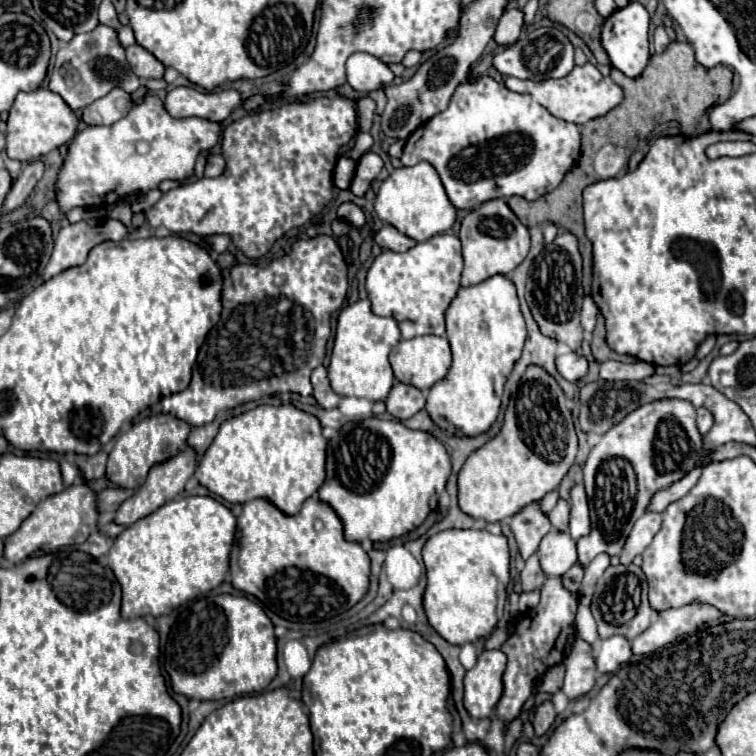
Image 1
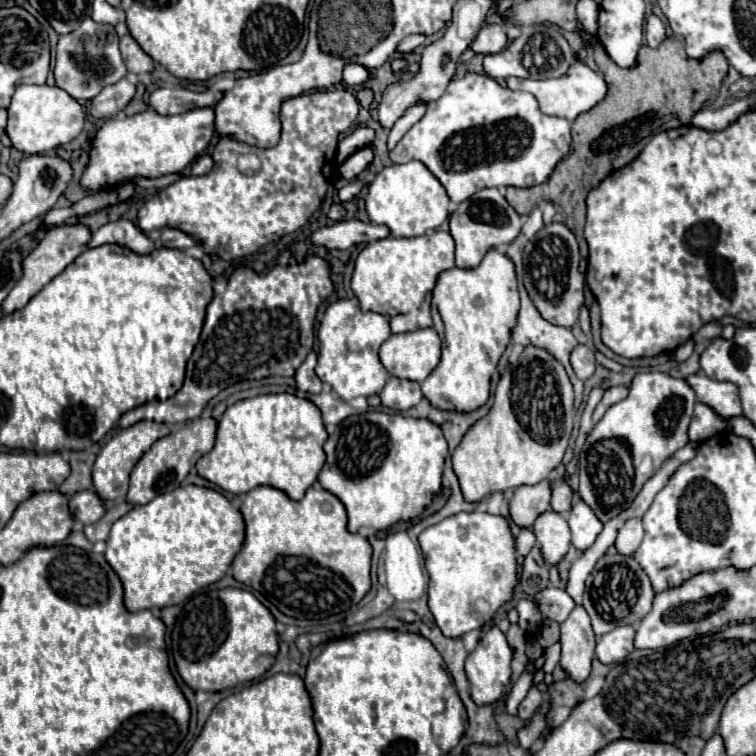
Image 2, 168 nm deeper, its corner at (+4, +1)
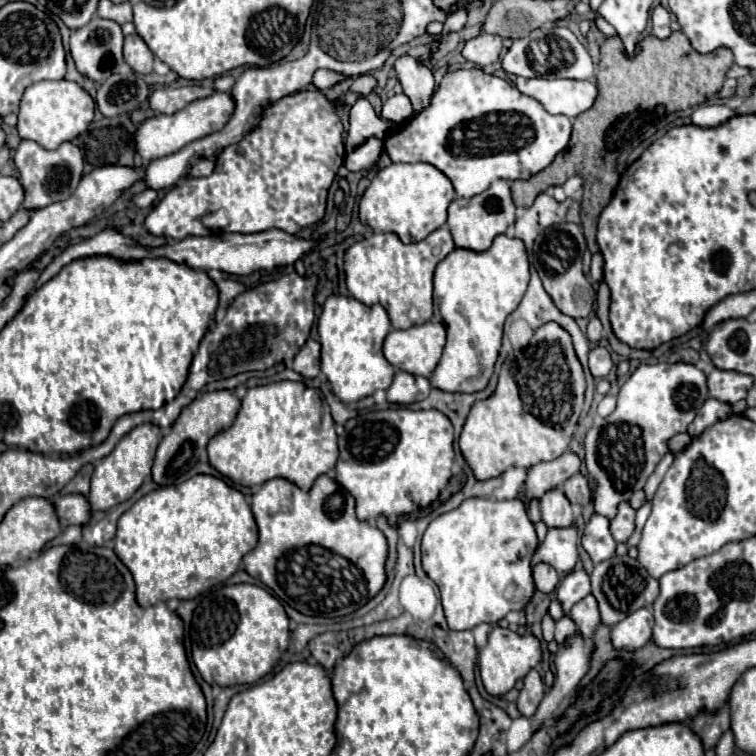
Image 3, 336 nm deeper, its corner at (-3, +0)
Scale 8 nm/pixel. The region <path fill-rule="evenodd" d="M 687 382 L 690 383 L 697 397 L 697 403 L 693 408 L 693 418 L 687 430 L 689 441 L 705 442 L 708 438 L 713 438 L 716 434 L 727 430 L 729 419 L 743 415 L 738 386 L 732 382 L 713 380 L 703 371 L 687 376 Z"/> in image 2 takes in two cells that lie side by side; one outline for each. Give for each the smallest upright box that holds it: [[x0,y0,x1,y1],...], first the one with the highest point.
[[687,371,743,419],[687,401,729,442]]

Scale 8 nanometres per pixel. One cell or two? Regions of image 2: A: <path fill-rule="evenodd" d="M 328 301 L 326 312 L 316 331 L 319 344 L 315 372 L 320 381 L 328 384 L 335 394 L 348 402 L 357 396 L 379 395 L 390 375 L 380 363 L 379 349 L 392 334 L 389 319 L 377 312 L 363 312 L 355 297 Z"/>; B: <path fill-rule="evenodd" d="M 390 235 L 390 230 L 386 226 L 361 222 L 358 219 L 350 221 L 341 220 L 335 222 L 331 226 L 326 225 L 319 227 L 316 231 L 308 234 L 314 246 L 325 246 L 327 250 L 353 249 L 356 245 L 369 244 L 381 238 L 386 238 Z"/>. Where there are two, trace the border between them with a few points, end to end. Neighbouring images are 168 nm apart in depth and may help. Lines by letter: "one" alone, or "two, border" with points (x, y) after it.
A: one
B: one

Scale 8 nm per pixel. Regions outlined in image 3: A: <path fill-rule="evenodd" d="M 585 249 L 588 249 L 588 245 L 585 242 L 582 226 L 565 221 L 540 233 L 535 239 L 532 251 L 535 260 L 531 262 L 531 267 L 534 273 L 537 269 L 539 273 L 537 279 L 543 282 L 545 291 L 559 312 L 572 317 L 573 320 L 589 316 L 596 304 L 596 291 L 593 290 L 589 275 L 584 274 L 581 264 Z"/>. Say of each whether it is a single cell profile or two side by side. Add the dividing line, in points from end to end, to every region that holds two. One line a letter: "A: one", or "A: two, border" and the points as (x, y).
A: one

